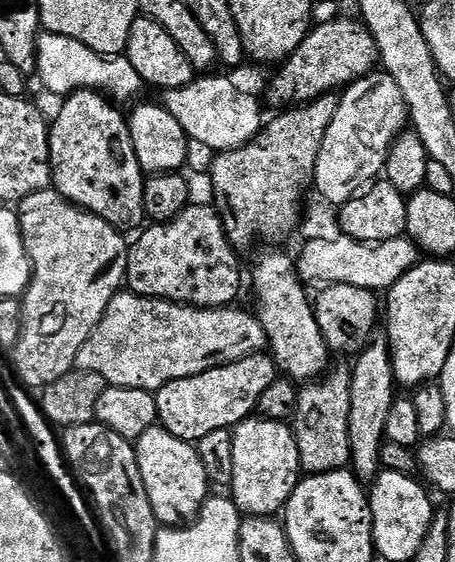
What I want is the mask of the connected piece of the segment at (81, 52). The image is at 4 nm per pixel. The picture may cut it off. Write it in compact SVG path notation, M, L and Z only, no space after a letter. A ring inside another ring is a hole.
M45 32L40 35L37 41L36 77L41 78L42 84L51 93L61 93L61 96L68 96L77 90L95 90L117 99L133 98L143 89L139 72L135 72L135 64L131 64L128 57L116 54L100 54L87 48L87 44L77 46L79 40L69 42L69 50L65 50L65 54L69 54L69 58L65 58L65 62L73 62L73 66L65 66L65 62L61 62L61 66L57 66L57 70L53 70L53 58L57 58L57 54L53 54L53 50L45 50L45 46L49 46L49 42L61 42L61 46L65 46L66 38L67 36Z

